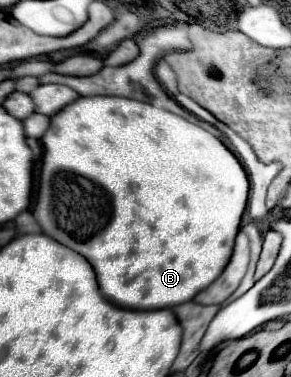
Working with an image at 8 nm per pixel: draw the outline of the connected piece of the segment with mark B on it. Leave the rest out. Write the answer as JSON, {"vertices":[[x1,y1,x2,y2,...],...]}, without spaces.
{"vertices":[[82,96,52,116,50,128,42,136,42,146,44,146,42,176,40,176,40,194,38,194,38,204,34,208,34,218,36,222,40,222,44,234,52,236,60,244,82,254,92,264,100,284,100,292,108,302,134,310,174,308,182,302,194,300,194,296,202,292,206,286,210,286,230,262,234,250,234,238,238,234,240,220,248,200,248,178,240,162,234,158,234,154,204,128,146,102,120,96,90,96,90,98]]}

